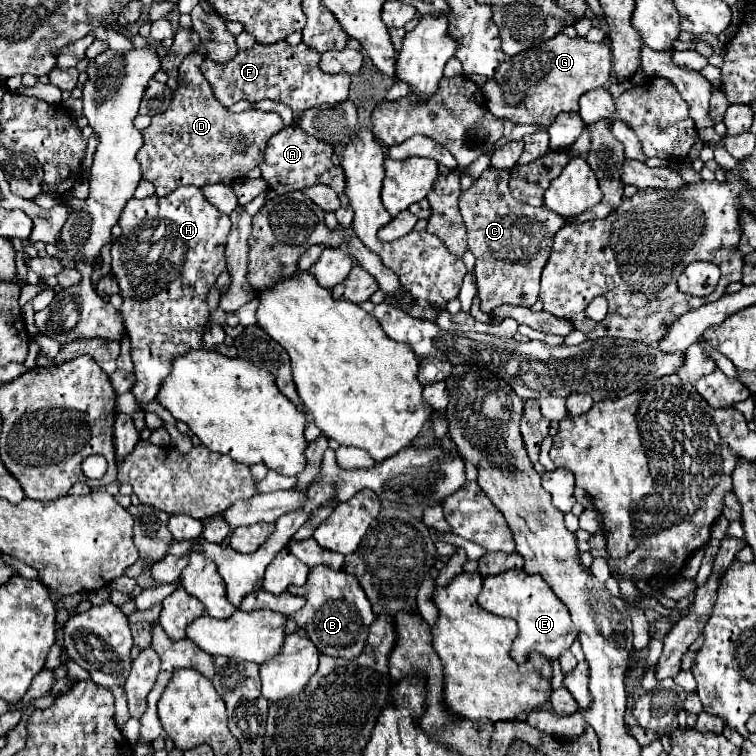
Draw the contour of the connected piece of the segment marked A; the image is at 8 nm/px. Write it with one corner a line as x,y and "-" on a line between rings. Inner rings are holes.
289,125
269,139
259,169
269,189
273,189
275,193
289,193
293,189
305,189
311,185
327,185
339,195
345,191
345,175
339,165
333,165
331,157
333,157
331,145
319,143
319,139
307,135
301,127

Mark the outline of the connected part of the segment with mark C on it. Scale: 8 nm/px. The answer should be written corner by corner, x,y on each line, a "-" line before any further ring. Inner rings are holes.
493,167
483,171
483,175
471,185
471,189
461,193
459,209
463,215
465,227
467,227
469,251
477,259
475,279
477,279
477,287
479,287
481,309
485,313
489,313
491,309
495,309
501,303
533,307
539,299
539,277
541,277
541,271
551,255
553,237
565,225
565,219
559,219
559,215
547,211
545,205
531,207
531,205
519,203
509,191
509,171
493,169

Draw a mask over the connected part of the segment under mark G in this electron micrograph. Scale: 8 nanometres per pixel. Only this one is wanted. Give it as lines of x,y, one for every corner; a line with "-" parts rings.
565,33
555,35
553,39
545,41
543,45
523,51
507,61
501,63
499,71
495,73
495,81
487,81
483,85
483,95
485,95
485,103
487,109
495,115
495,117
507,117
513,123
543,123
543,125
551,125
553,119
557,117
557,113
561,111
577,111
579,105
579,97
591,89
599,89
605,87
609,77
611,77
611,63
613,55
611,55
611,47
609,47
609,39
599,41
599,43
589,43
585,37
567,37

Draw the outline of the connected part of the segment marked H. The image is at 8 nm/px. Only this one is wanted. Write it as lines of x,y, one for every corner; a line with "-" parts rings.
185,185
167,197
129,199
119,225
123,233
111,245
111,271
121,289
121,315
131,339
137,377
131,393
139,403
147,403
171,373
173,357
201,347
203,329
209,323
205,297
225,271
223,251
231,221
203,199
199,187

